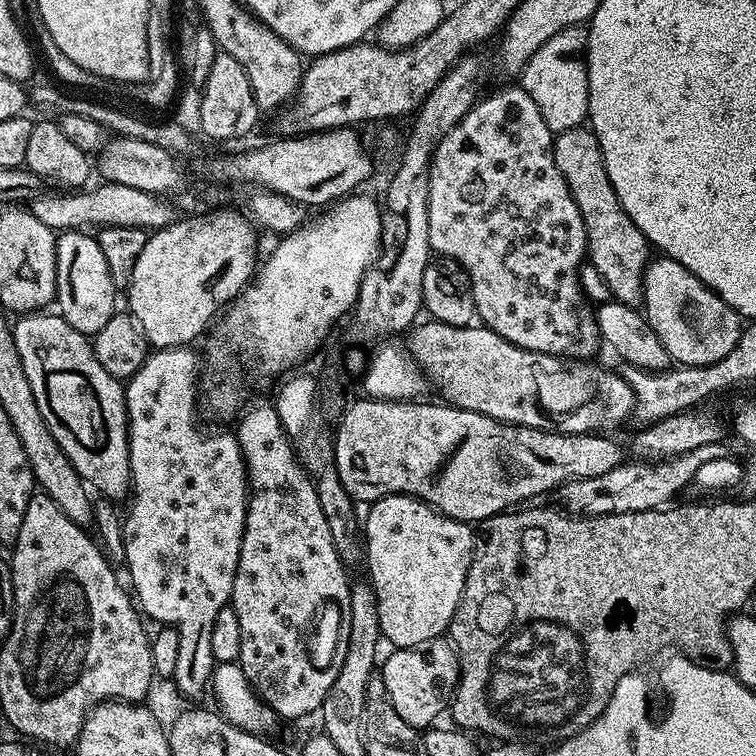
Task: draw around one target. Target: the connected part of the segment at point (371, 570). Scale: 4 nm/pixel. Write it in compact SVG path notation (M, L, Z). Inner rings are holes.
M387 496L373 500L367 505L368 517L362 520L362 535L368 576L372 590L376 594L380 634L392 643L393 649L413 648L422 642L444 636L448 624L454 618L464 583L468 577L468 567L472 561L474 532L463 520L443 516L437 508L414 496Z

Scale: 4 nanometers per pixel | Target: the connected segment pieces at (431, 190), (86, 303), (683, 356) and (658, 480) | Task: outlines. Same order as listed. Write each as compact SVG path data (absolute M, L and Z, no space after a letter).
M522 86L504 88L493 96L485 95L466 115L456 123L442 138L432 156L432 173L428 175L428 221L430 222L430 246L437 257L446 260L457 260L466 270L472 283L474 306L479 323L485 328L494 330L506 342L514 346L522 346L526 350L534 350L551 356L562 356L573 360L587 361L602 348L600 331L596 325L593 309L588 309L584 301L584 288L580 285L580 263L585 263L588 255L588 235L582 222L582 214L566 186L566 178L558 170L554 162L552 142L554 133L548 129L538 106L534 106L534 98L526 94Z
M84 230L59 233L56 238L56 299L54 301L55 307L60 307L57 308L59 315L63 316L66 322L70 322L74 330L92 338L98 330L102 330L102 326L106 326L106 322L112 320L112 315L117 312L116 296L118 289L110 278L110 266L106 266L106 257L102 254L95 235Z
M667 258L656 259L644 269L642 311L662 346L666 346L669 357L680 366L706 366L726 358L740 337L741 316L721 296L694 278L686 266Z
M707 444L698 446L681 456L660 458L655 462L622 462L610 474L598 474L598 478L569 480L558 489L559 503L567 511L578 516L605 516L606 514L626 514L627 512L645 512L669 507L677 499L676 495L684 487L691 485L695 472L700 466L714 459L726 456L725 445Z

